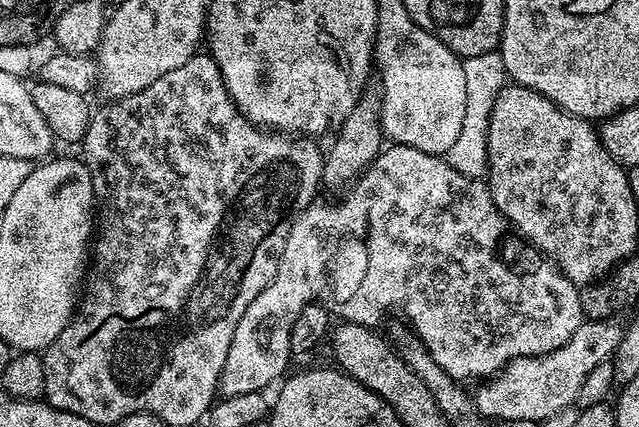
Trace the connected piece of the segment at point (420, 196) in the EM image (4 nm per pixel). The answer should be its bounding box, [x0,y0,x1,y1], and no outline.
[327,144,586,383]

